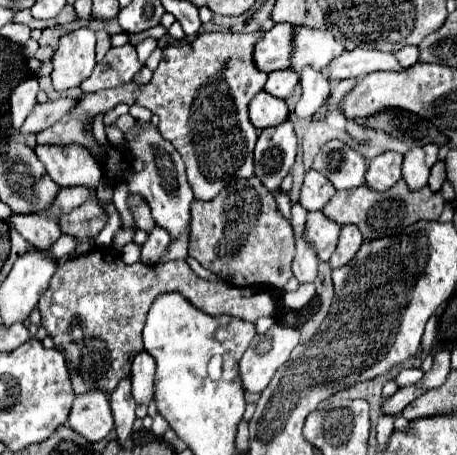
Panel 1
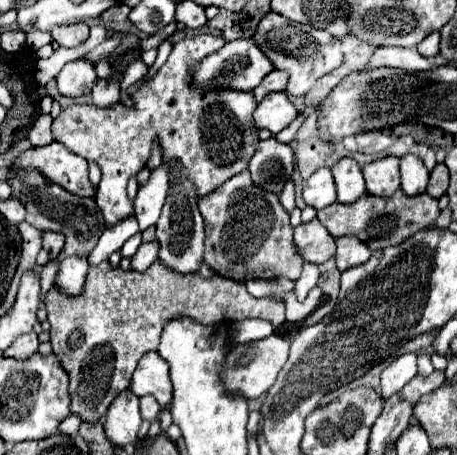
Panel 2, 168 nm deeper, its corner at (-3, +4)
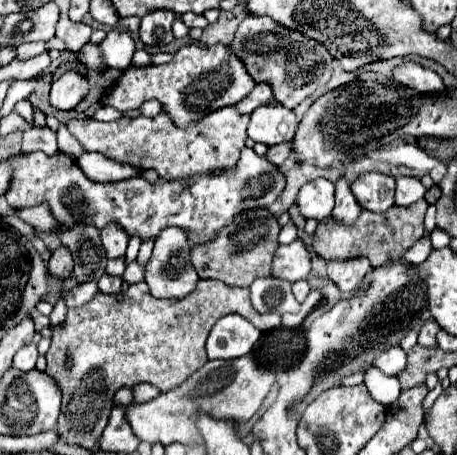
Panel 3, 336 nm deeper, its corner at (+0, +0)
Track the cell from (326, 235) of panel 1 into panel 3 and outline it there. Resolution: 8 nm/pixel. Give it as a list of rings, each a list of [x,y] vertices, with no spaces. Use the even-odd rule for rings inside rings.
[[[295,239],[289,245],[281,245],[275,251],[273,277],[295,283],[299,279],[305,279],[309,271],[311,271],[311,255],[301,239]]]

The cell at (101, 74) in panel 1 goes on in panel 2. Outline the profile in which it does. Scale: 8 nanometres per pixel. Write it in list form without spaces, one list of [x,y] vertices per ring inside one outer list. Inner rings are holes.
[[[100,79],[92,91],[92,103],[100,107],[114,107],[120,103],[120,87],[114,81]]]

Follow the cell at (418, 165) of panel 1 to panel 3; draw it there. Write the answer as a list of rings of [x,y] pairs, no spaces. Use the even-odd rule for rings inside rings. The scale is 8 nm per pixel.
[[[397,177],[395,203],[401,207],[409,207],[425,195],[425,187],[417,177]]]

